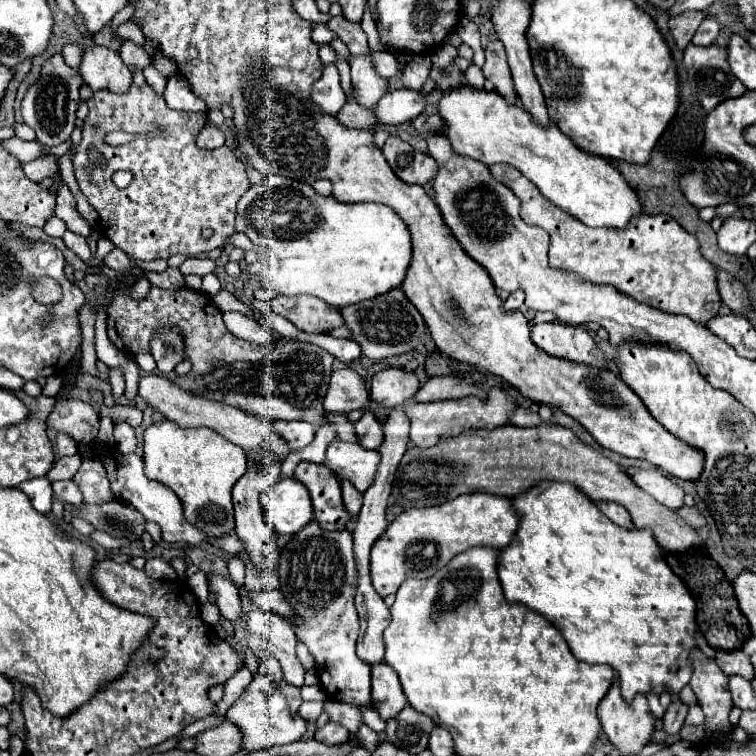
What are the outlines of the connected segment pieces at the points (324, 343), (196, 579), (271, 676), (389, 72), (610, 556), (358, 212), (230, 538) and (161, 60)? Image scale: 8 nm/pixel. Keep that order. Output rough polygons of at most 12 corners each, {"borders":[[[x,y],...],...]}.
{"borders":[[[310,336],[310,342],[328,350],[342,362],[360,356],[354,340]],[[202,570],[188,578],[188,586],[200,602],[208,600],[208,576]],[[246,628],[260,668],[226,718],[258,752],[300,740],[300,690]],[[372,52],[374,66],[384,78],[392,78],[400,64],[390,52]],[[572,484],[514,498],[498,576],[636,694],[692,676],[696,602]],[[266,176],[236,230],[264,288],[346,308],[400,288],[410,230]],[[234,534],[212,538],[210,544],[222,552],[238,554],[242,540]],[[162,54],[152,56],[152,66],[166,78],[176,74],[176,64]]]}

